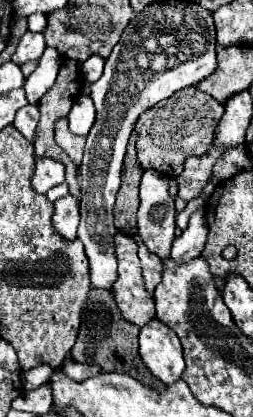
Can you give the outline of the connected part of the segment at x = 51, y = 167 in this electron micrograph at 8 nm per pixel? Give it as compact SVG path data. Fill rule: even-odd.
M41 158L41 160L35 160L35 166L37 168L31 178L35 192L45 194L49 188L65 182L65 166L61 162L55 162L51 158Z

